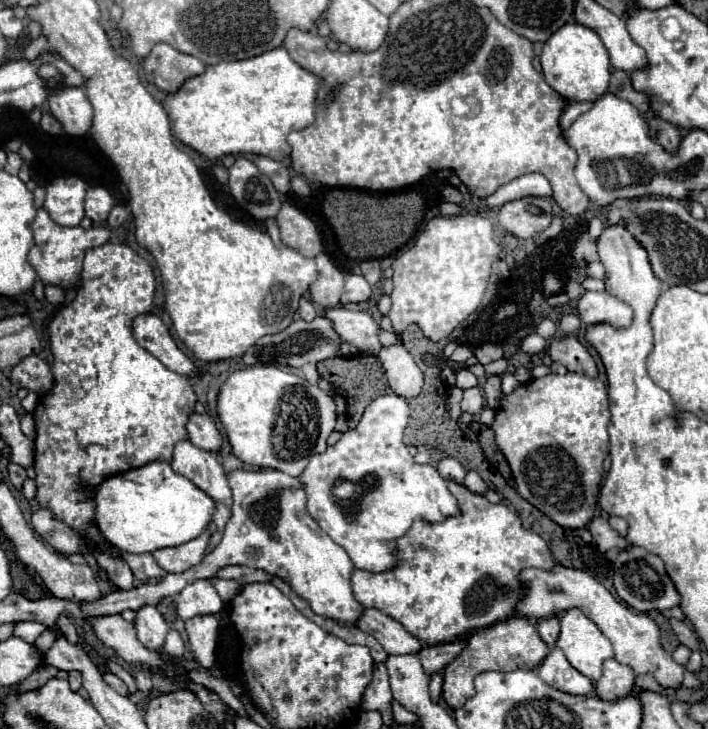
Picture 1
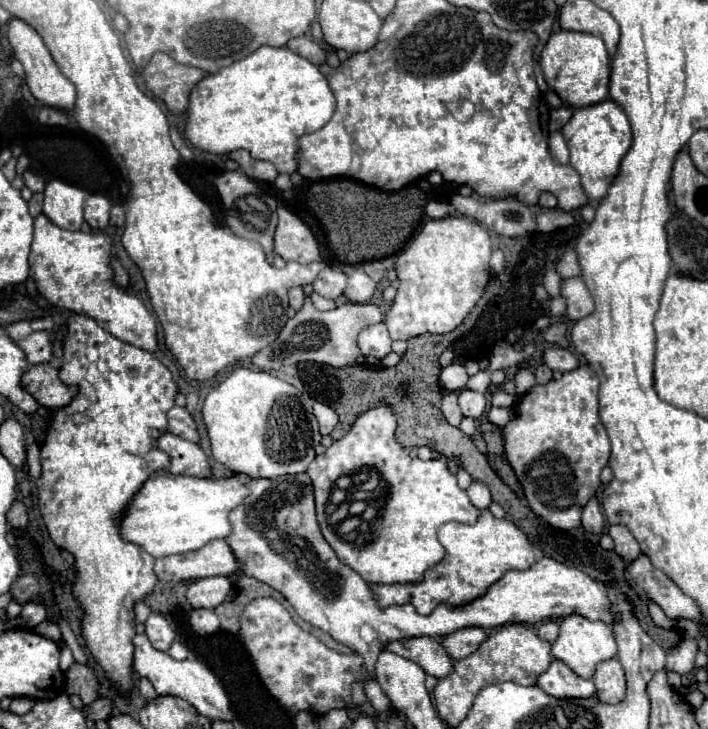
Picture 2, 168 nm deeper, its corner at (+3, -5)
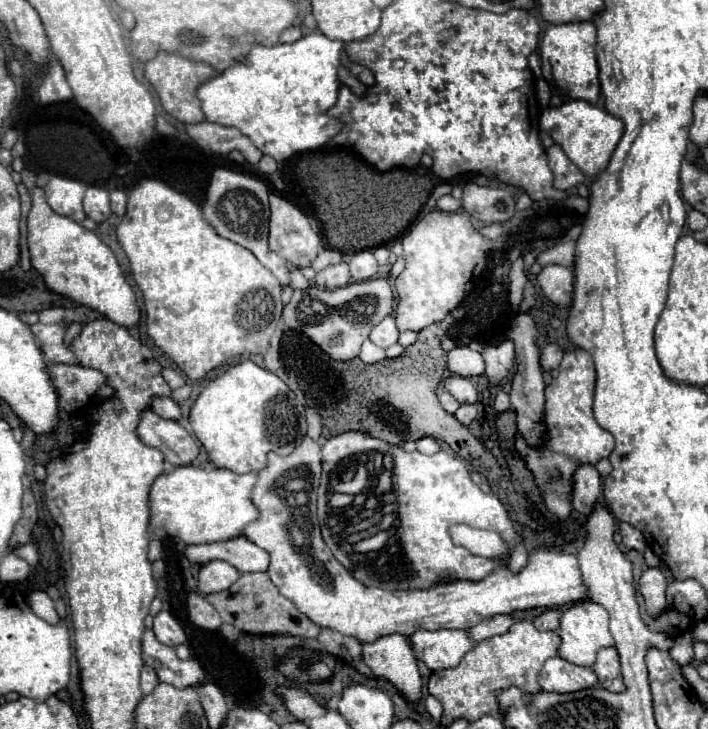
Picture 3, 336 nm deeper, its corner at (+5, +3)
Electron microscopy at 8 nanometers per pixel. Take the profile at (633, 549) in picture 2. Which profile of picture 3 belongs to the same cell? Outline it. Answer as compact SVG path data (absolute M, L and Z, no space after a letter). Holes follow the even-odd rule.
M619 522L619 532L621 532L621 538L623 538L625 548L633 548L633 550L637 550L637 552L645 552L647 544L645 544L645 540L643 540L643 534L641 534L637 528L633 528L631 524Z

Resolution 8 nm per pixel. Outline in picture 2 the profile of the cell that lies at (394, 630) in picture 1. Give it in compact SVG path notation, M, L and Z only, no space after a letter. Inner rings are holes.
M421 636L413 640L397 640L387 646L387 650L397 652L399 656L405 656L419 664L427 674L435 678L445 678L453 668L453 658L445 652L439 640Z

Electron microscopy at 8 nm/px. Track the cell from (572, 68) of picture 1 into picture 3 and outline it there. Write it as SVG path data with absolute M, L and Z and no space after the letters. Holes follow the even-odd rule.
M593 22L551 24L541 38L539 54L543 62L551 64L551 74L555 84L573 100L585 100L589 104L597 104L601 100L599 64L595 46L597 46L597 28Z

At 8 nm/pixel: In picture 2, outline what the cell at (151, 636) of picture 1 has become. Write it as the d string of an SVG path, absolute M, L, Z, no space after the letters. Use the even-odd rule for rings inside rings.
M151 614L145 622L147 626L147 636L151 640L151 644L157 648L157 650L163 650L167 652L171 648L171 644L175 642L175 632L173 628L169 626L169 622L165 620L165 616L161 614Z

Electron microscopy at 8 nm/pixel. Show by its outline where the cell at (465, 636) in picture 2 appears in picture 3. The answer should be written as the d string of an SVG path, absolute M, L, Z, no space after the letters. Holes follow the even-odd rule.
M493 616L493 618L487 618L487 620L479 622L477 626L469 628L467 632L471 632L471 640L481 642L485 638L491 638L491 636L507 632L513 622L515 622L515 618L511 618L511 616Z

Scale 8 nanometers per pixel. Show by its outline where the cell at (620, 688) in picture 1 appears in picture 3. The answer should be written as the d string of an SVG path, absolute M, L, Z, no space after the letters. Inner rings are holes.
M601 648L597 652L597 660L593 664L593 670L601 682L601 686L609 692L623 692L623 676L621 676L621 666L619 666L619 656L615 648Z

